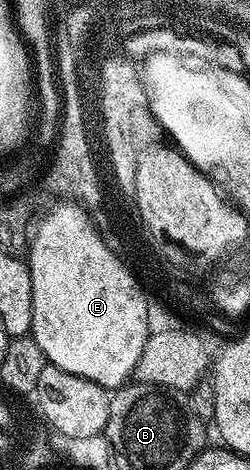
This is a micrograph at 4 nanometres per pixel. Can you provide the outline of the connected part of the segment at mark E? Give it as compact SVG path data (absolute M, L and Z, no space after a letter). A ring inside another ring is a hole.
M73 202L55 206L33 232L28 250L32 281L30 335L36 345L40 345L47 363L54 363L68 373L76 373L76 377L96 381L96 385L101 387L117 389L133 376L140 353L150 336L146 308L148 299L146 295L137 296L138 291L134 289L136 283L128 282L128 276L114 268L109 251L105 251L103 243L96 242L95 233L88 233L87 219L78 216L74 206Z

